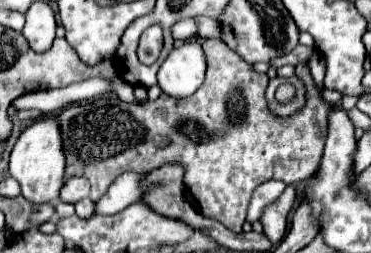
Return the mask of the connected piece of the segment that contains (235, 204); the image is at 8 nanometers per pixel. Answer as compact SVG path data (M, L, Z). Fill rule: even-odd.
M205 39L203 51L207 57L207 71L205 83L185 99L175 99L161 93L155 101L147 103L125 103L117 97L101 97L93 103L85 105L69 105L59 113L61 137L67 155L67 175L87 177L91 181L91 195L89 199L97 201L109 189L109 185L125 171L135 173L149 173L167 163L181 163L185 169L185 187L197 201L201 213L205 217L221 221L231 231L241 231L245 223L245 209L249 205L251 191L269 179L279 179L285 185L295 185L309 179L319 165L329 113L333 105L327 103L321 95L321 89L315 85L309 65L299 63L297 75L309 87L309 97L305 109L287 121L277 121L267 111L265 91L269 82L266 74L256 73L252 65L237 57L223 41L219 39Z

